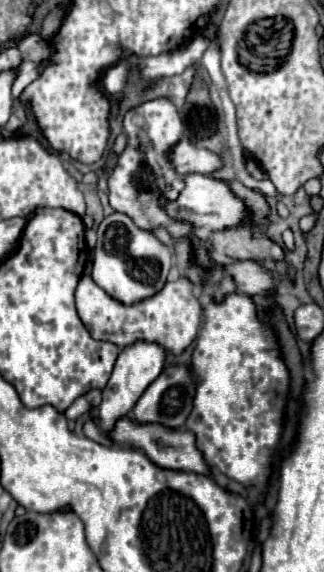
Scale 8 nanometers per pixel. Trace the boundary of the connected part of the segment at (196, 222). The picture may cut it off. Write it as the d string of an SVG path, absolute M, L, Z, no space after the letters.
M182 176L184 178L184 192L180 192L178 200L172 204L166 204L168 214L180 220L186 220L192 224L192 230L202 239L208 239L209 234L224 228L236 228L243 224L244 218L248 218L246 204L230 190L230 186L222 180L216 180L212 176Z

